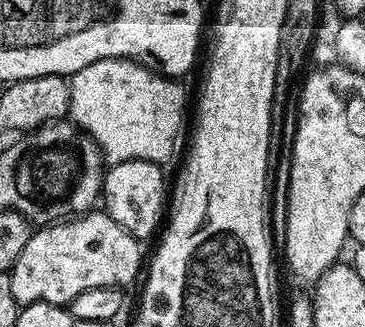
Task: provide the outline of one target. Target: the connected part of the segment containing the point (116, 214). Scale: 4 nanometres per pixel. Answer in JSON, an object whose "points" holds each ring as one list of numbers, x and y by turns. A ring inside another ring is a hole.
{"points":[[127,160,112,163,105,172,104,213,109,214,115,224,127,228,127,232,131,232,131,236,138,240,146,240,145,238,151,237,153,233,158,233,167,210,167,186,165,190,165,174,161,170,164,169,156,162]]}

